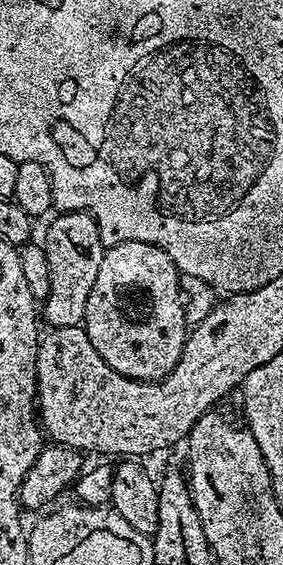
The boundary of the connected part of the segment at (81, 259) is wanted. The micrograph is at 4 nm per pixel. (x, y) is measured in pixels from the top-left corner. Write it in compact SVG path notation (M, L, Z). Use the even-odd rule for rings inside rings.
M59 212L56 217L41 237L45 258L49 262L51 287L47 299L42 301L41 316L48 320L51 328L78 328L83 322L89 290L93 290L97 270L101 270L105 246L97 222L88 212Z

